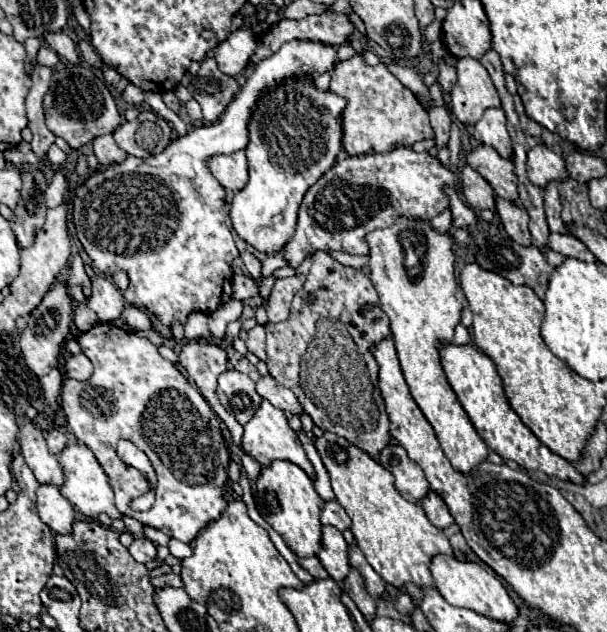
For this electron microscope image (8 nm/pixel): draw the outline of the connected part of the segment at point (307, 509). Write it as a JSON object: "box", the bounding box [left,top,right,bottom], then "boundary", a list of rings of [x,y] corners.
{"box":[254,461,324,557],"boundary":[[[274,461],[268,467],[262,469],[256,491],[254,491],[256,507],[266,523],[270,523],[286,541],[286,545],[298,555],[298,557],[314,557],[320,551],[320,511],[324,507],[324,501],[316,493],[310,477],[294,463],[290,461]]]}

